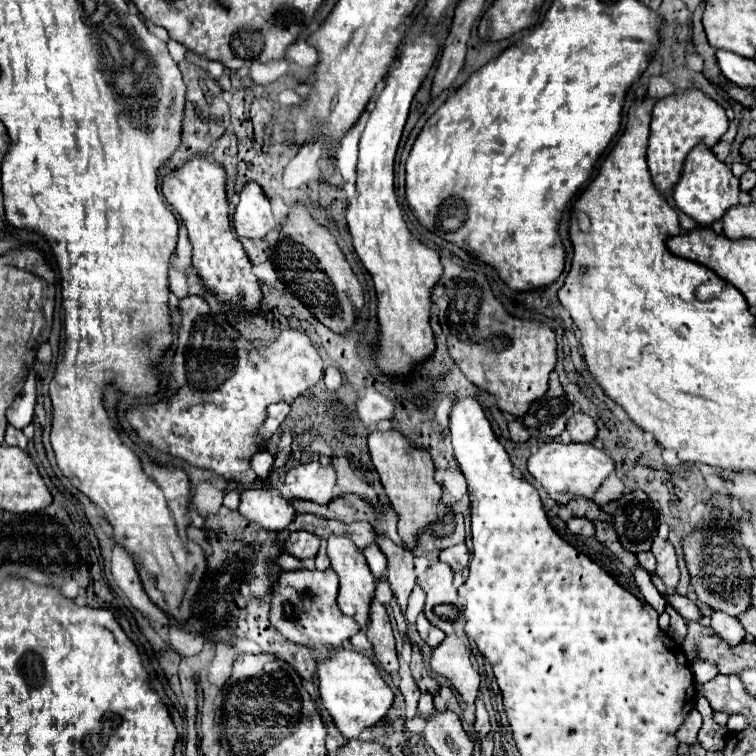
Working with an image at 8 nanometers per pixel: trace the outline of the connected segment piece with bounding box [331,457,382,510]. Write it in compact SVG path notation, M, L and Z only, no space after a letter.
M331 457L333 467L337 474L337 481L335 485L335 497L345 494L345 492L357 492L363 500L371 502L376 510L381 510L377 494L372 485L365 482L352 469L350 461L347 457Z

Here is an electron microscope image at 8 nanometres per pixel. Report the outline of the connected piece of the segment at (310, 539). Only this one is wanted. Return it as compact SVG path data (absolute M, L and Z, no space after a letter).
M299 530L299 532L291 532L289 540L285 542L285 550L301 560L307 560L307 558L315 558L317 550L321 546L321 538L311 534L311 532L305 532L305 530Z

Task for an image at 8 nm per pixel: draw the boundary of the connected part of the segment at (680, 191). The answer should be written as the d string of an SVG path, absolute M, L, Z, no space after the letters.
M697 144L683 162L681 178L673 188L673 200L677 208L691 216L699 226L711 226L715 220L721 220L731 206L739 202L739 192L739 178L733 176L731 168L725 162L717 160L707 146Z

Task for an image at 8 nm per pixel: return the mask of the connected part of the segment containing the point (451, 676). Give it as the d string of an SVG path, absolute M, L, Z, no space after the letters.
M446 636L433 650L431 670L445 676L451 688L455 688L467 704L473 704L479 692L479 672L477 662L473 660L469 638L461 637Z

